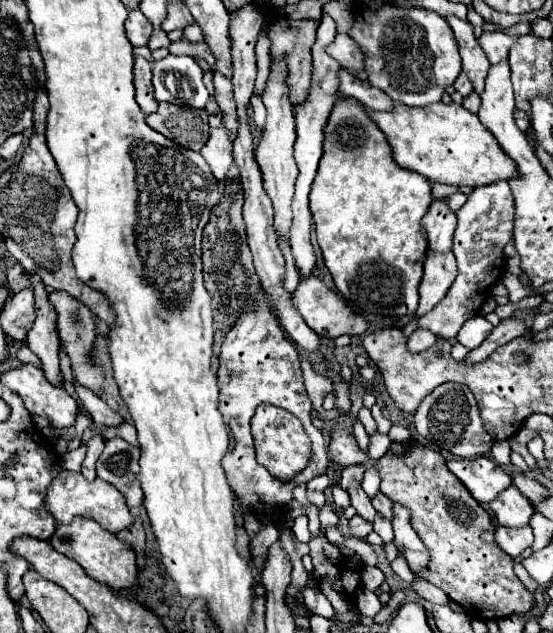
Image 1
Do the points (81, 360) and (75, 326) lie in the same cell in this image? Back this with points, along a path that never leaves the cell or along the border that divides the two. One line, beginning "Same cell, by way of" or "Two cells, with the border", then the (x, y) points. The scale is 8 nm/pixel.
Same cell, by way of (85, 339)

